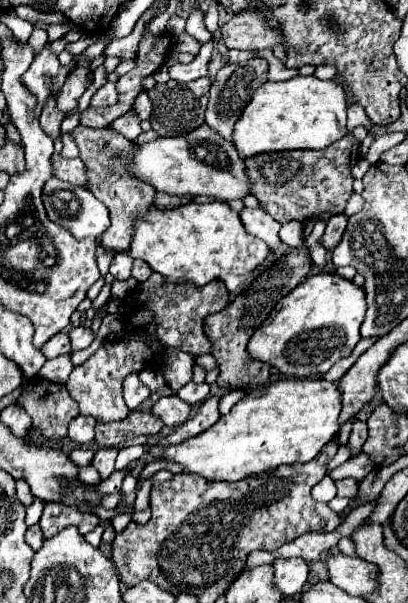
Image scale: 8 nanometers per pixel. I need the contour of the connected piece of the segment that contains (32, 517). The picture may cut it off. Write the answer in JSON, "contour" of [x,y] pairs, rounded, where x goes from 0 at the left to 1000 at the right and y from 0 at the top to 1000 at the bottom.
{"contour":[[[83,824],[83,831],[69,837],[69,844],[64,844],[64,871],[69,871],[69,874],[98,864],[98,854],[103,854],[103,847],[108,847],[108,837],[113,837],[113,834],[98,831],[93,824]]]}

